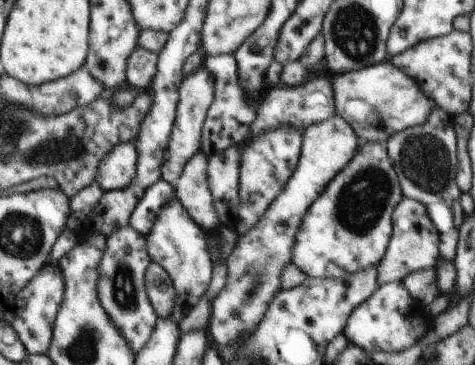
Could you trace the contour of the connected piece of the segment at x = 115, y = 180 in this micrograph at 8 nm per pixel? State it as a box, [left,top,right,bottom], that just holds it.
[94,143,137,193]

